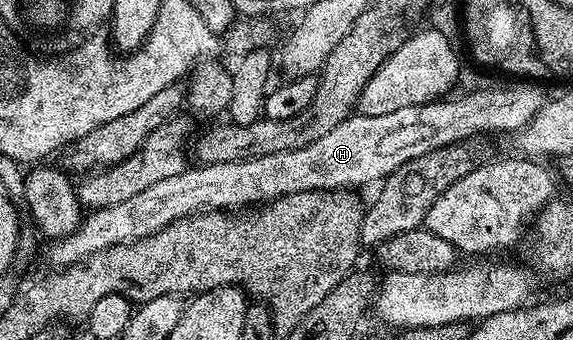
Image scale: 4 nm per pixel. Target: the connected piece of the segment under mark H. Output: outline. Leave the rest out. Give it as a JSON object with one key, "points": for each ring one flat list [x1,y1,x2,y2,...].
{"points":[[519,83,512,87,496,87,494,89,478,89,458,99,434,100,429,103,403,107,377,117,364,116,359,113,350,115,335,129,324,137,306,145,303,149,292,149,287,152,268,153,265,157,245,159,242,162,221,162,217,165,194,165,187,167,184,173,178,173,158,184,151,185,141,193,128,197,119,205,100,207,91,210,72,234,53,240,49,246,48,259,61,269,80,263,96,252,118,244,135,243,144,237,155,235,176,220,187,219,195,214,207,211,231,210,250,203,263,204,267,201,281,199,284,195,295,195,296,192,358,189,360,185,377,184,385,180,394,171,406,166,410,160,423,156,424,153,438,150,454,144,465,142,466,138,488,131,510,131,517,133,530,123,532,117,544,106,546,97,537,91,535,84]]}

